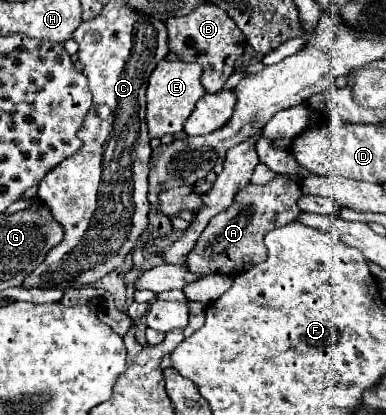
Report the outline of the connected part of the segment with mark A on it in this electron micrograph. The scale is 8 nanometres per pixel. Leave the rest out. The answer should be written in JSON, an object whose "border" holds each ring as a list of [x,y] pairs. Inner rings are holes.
{"border":[[[276,173],[276,177],[266,185],[246,185],[224,213],[210,219],[194,249],[188,253],[188,269],[194,273],[224,273],[240,275],[246,269],[266,261],[268,251],[262,237],[274,229],[296,219],[300,213],[296,201],[300,197],[298,181],[290,179],[286,173]]]}

